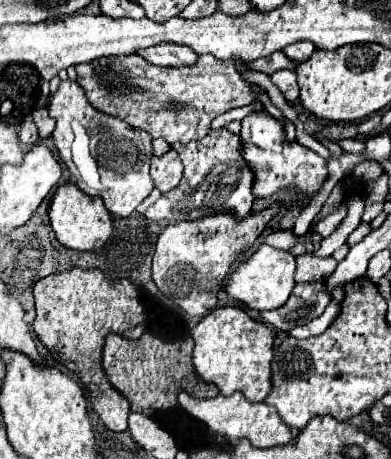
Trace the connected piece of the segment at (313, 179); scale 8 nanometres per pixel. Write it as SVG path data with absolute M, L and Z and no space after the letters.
M266 111L250 113L248 117L242 119L240 139L242 139L242 157L246 159L248 167L252 169L252 175L254 175L252 193L256 199L268 199L282 189L296 189L296 197L294 197L288 213L276 225L282 231L292 229L306 199L316 195L322 189L324 181L328 179L328 167L326 167L328 161L322 159L320 155L316 155L314 151L298 145L296 141L288 141L284 123L270 117Z

